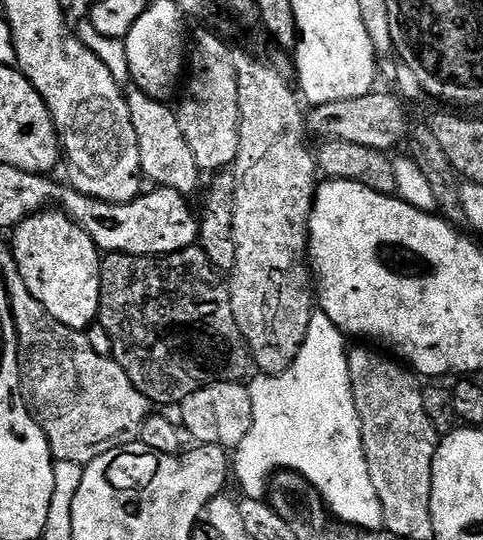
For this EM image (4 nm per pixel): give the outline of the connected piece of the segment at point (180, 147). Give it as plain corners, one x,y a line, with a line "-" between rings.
132,86
126,92
129,113
133,117
133,129
137,129
137,145
141,149
141,169
152,184
159,187
168,187
180,191
183,195
191,197
199,187
201,170
197,159
189,147
178,123
174,110
167,108
168,104
162,99
149,97
139,87

